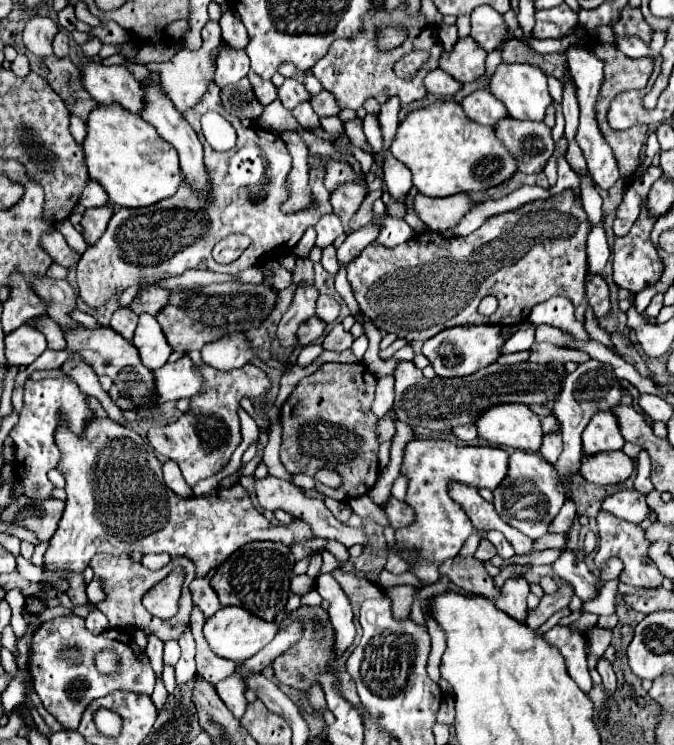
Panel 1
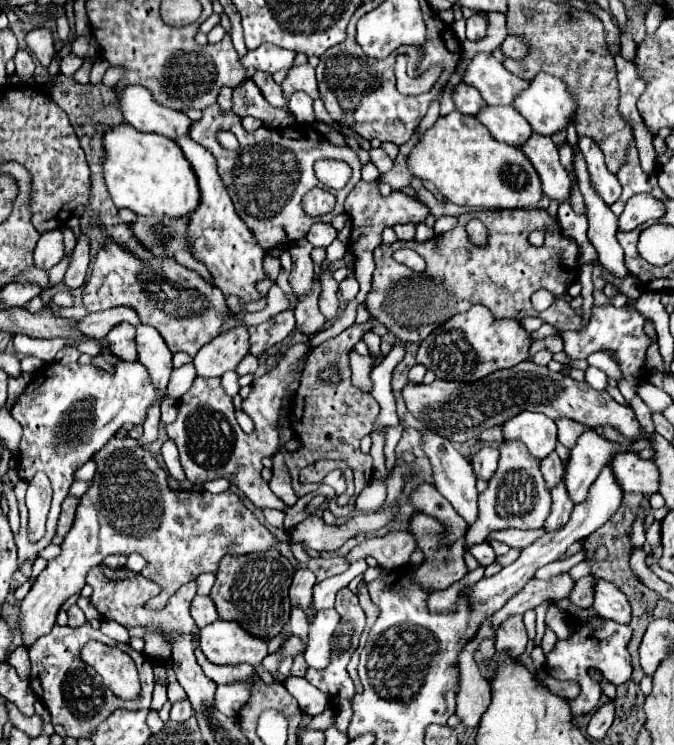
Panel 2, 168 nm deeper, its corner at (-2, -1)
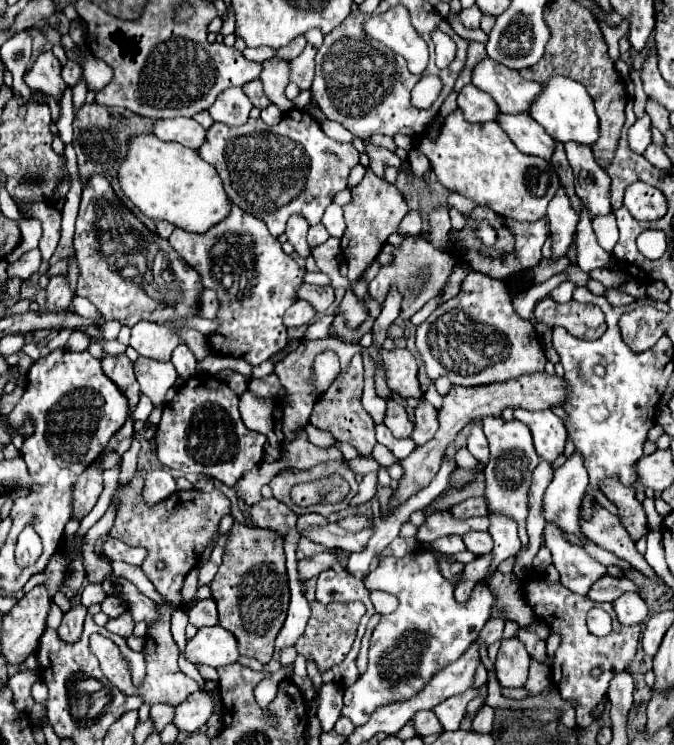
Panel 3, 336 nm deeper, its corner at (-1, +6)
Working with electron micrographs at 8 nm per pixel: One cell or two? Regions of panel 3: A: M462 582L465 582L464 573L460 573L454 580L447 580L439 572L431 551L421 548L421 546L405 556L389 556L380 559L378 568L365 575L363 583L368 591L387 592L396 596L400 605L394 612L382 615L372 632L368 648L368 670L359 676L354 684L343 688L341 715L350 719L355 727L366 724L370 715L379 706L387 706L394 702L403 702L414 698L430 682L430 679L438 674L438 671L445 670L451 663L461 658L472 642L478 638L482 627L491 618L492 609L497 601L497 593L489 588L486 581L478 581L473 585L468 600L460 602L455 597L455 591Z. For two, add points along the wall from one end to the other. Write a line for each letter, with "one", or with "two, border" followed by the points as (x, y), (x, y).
A: one

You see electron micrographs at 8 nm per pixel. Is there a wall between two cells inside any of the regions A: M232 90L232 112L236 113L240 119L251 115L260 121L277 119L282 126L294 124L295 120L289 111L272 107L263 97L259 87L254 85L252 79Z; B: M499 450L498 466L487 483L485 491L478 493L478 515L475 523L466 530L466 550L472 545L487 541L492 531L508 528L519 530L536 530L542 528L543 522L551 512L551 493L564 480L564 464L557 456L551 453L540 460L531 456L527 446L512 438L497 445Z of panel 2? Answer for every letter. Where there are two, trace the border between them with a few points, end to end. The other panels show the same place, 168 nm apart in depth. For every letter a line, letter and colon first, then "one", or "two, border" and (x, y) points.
A: one
B: two, border (540, 460), (539, 468), (543, 484), (549, 492)

